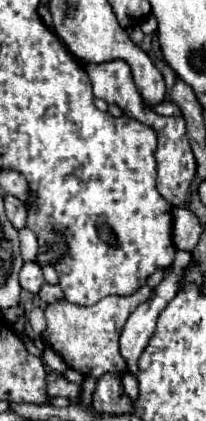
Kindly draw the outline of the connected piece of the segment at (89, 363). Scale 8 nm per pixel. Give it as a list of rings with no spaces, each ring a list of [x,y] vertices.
[[[142,286],[132,296],[106,296],[92,306],[70,304],[66,298],[62,298],[54,304],[48,304],[44,310],[48,318],[48,328],[44,330],[42,340],[48,342],[50,348],[62,356],[68,368],[80,372],[82,376],[92,376],[98,380],[106,372],[120,374],[126,370],[126,360],[122,358],[118,348],[120,332],[130,312],[134,312],[138,304],[148,300],[150,294],[152,294],[152,288]]]

